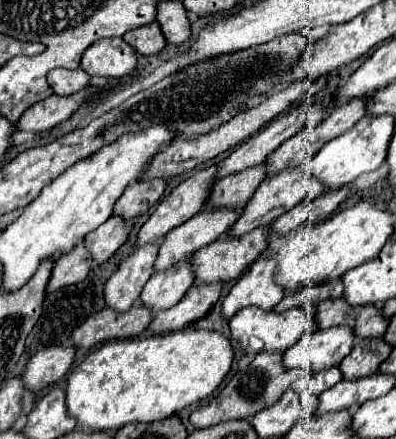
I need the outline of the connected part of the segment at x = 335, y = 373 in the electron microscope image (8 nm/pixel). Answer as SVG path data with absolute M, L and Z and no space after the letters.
M331 367L330 369L325 369L321 371L322 373L322 380L324 379L324 382L326 384L326 390L329 389L329 387L332 387L343 377L341 375L341 369L339 367Z

